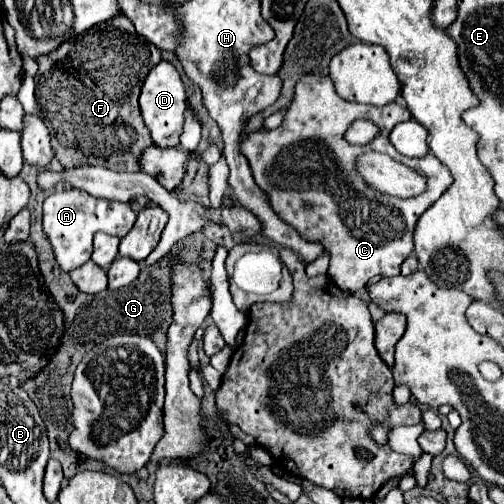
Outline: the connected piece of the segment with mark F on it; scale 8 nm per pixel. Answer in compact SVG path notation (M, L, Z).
M117 16L109 22L97 24L83 34L65 40L65 44L59 44L59 48L55 48L53 52L37 58L39 72L35 76L35 96L39 104L39 118L51 130L51 146L65 170L83 164L105 166L119 172L139 170L139 152L153 144L151 132L141 118L139 94L147 74L159 60L159 48L155 44L149 44L149 40L145 40L141 34L137 34L133 24L125 16Z

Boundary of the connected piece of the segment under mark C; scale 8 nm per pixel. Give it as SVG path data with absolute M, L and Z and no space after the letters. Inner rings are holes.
M307 74L307 76L301 76L301 80L297 82L295 98L293 98L291 106L287 108L283 124L277 130L269 130L269 132L265 132L265 130L247 132L247 136L241 144L241 152L247 156L247 160L251 164L253 178L259 184L259 188L269 194L269 202L271 202L273 210L287 224L297 228L297 232L301 236L305 236L307 240L321 240L325 244L325 248L329 248L329 252L333 254L331 266L329 266L329 278L333 280L333 284L337 284L345 292L351 292L351 294L359 292L375 276L381 276L381 278L397 276L401 262L413 252L413 228L415 228L419 216L435 200L439 200L439 196L453 184L451 172L431 154L425 158L409 158L409 156L403 156L401 152L397 152L395 146L389 142L389 132L393 130L393 126L399 122L407 122L407 120L411 120L411 112L401 104L393 102L387 106L365 106L365 104L345 102L337 96L337 92L333 88L333 80L329 76ZM357 118L367 118L381 128L379 138L375 138L371 142L371 146L369 144L351 146L343 138L345 130ZM365 152L389 154L397 162L419 172L427 180L427 190L415 198L395 198L395 196L385 196L373 188L367 188L367 184L361 180L361 176L355 170L357 156L361 156Z

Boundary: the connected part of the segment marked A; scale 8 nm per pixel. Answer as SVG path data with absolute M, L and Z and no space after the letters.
M71 188L67 192L55 192L43 204L43 230L53 244L55 258L65 272L71 272L85 264L93 252L95 232L105 232L117 238L123 238L135 224L135 212L129 204L111 202L103 198L93 198L91 194Z

